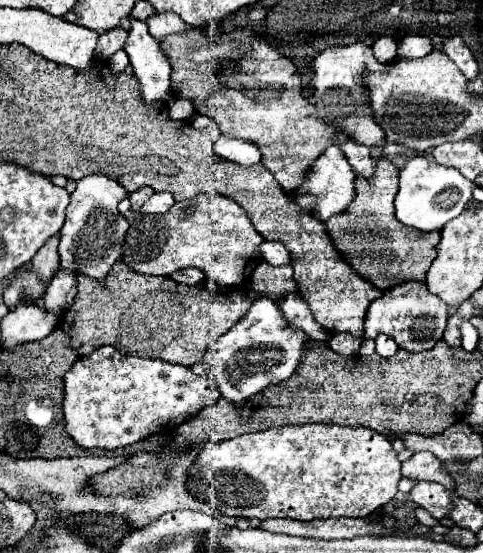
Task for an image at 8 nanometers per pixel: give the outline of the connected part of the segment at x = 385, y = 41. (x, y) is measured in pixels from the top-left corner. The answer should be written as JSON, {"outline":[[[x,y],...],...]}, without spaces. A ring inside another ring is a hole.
{"outline":[[[380,36],[372,48],[374,48],[374,56],[380,64],[388,64],[390,60],[396,58],[396,40],[390,36]]]}

